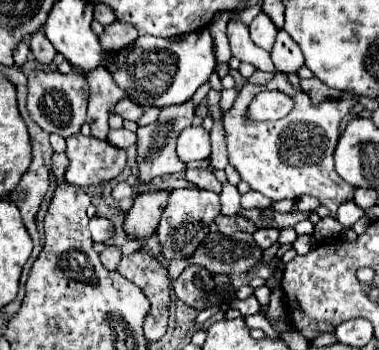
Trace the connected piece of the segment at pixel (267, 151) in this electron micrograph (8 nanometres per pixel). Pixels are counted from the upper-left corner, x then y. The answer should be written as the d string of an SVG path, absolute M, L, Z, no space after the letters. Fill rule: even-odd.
M276 75L266 85L246 83L234 103L234 107L224 115L226 141L228 141L228 157L230 165L240 173L242 181L246 181L254 191L260 191L272 201L278 199L298 199L300 195L314 195L320 205L326 205L336 217L338 205L350 201L354 195L354 187L338 177L334 171L334 147L340 137L340 121L354 107L354 101L344 99L326 99L314 105L302 89L294 89L288 85L282 75ZM264 89L276 89L294 99L294 109L282 121L270 123L246 123L246 109L254 95Z

